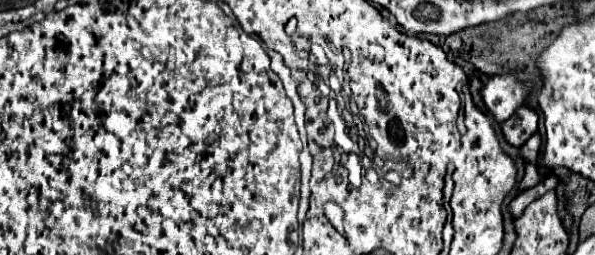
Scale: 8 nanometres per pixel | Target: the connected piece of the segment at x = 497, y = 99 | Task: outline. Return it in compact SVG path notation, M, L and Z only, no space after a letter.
M513 74L493 76L481 90L481 98L489 116L495 122L505 122L527 98L529 88L521 84Z

